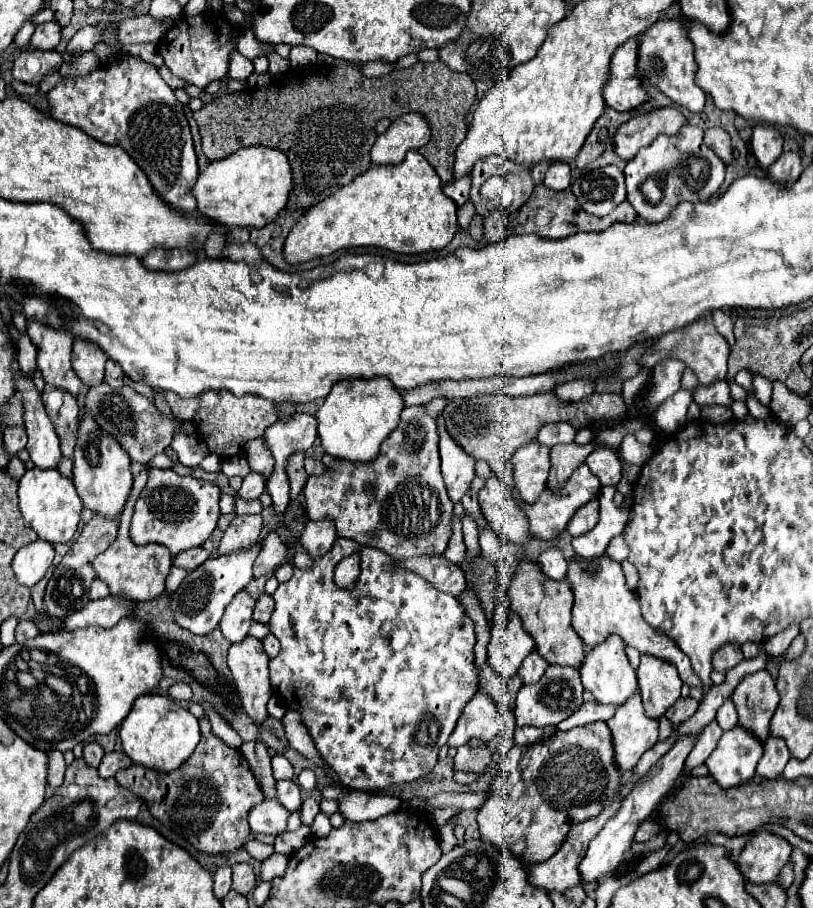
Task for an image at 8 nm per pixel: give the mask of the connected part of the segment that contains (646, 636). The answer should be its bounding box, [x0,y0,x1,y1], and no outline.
[566,556,704,688]

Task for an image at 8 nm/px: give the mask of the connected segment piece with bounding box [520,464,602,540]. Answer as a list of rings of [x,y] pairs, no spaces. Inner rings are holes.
[[[580,464],[580,466],[572,472],[570,480],[564,484],[564,488],[562,488],[558,494],[552,494],[550,490],[544,490],[542,496],[538,498],[538,502],[536,502],[534,506],[528,506],[526,502],[520,502],[520,506],[524,508],[524,512],[526,512],[528,518],[530,518],[530,530],[532,530],[532,534],[534,534],[534,538],[542,538],[542,540],[552,540],[552,538],[556,538],[562,530],[566,530],[566,524],[570,522],[570,518],[574,516],[574,512],[576,512],[580,506],[584,506],[586,502],[590,502],[592,498],[598,496],[600,488],[602,488],[602,486],[600,486],[600,480],[592,474],[592,470],[590,470],[586,464]]]

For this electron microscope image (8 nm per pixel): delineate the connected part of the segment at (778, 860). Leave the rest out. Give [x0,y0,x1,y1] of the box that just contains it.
[736,830,792,884]

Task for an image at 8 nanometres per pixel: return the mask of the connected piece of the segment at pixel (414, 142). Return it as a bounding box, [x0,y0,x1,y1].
[370,114,430,166]

